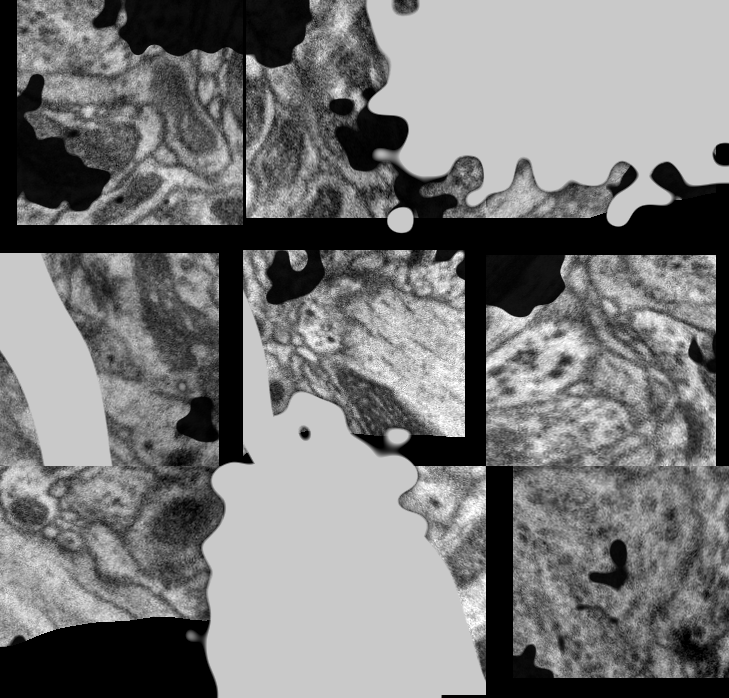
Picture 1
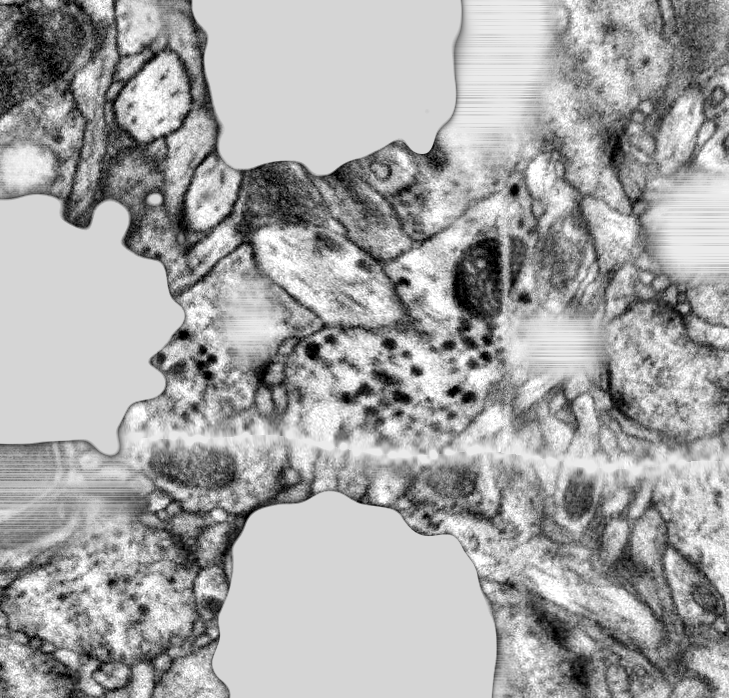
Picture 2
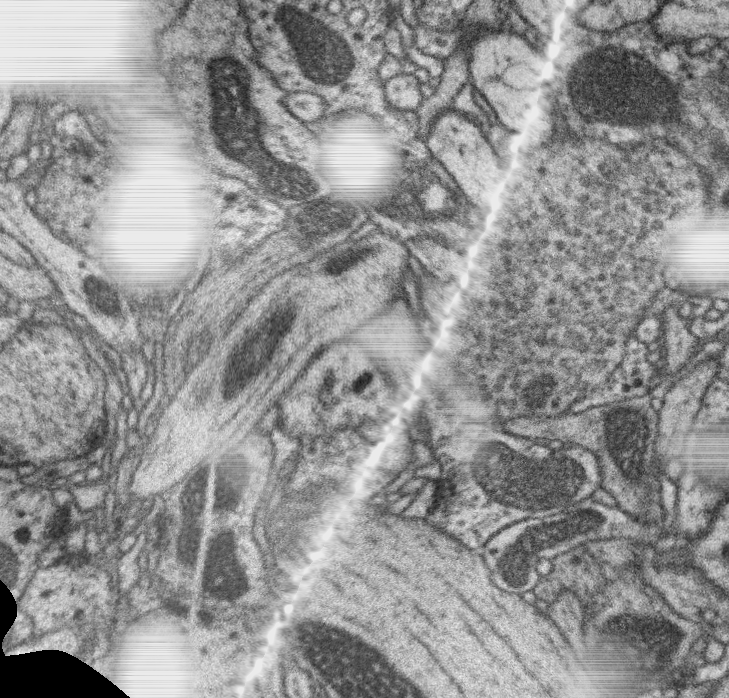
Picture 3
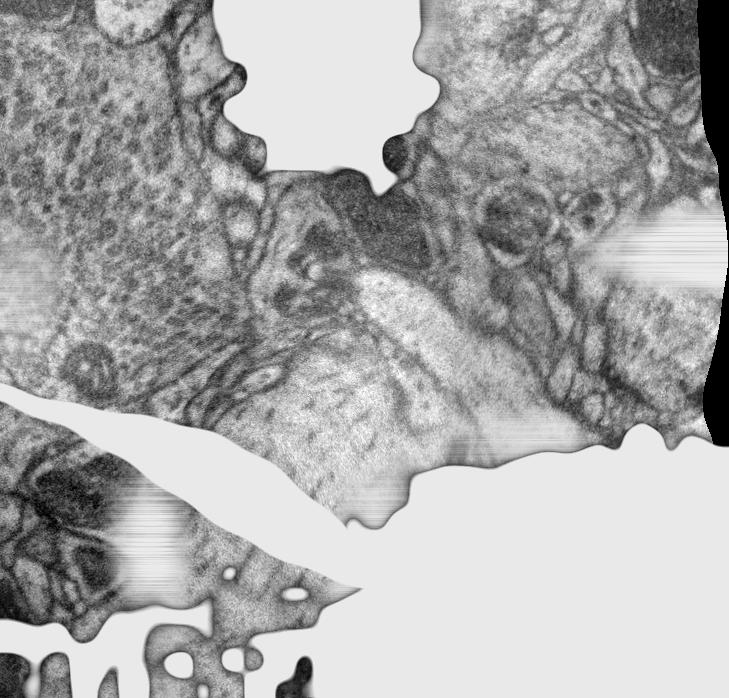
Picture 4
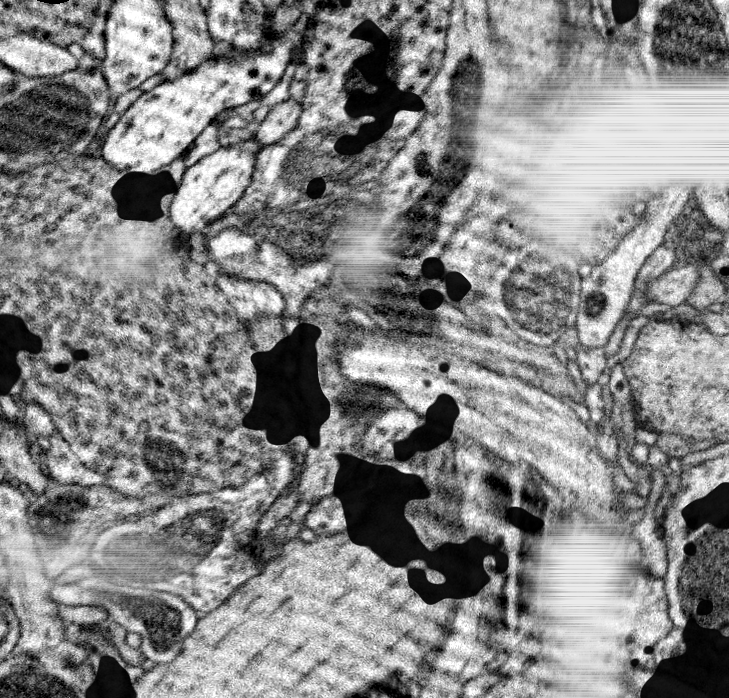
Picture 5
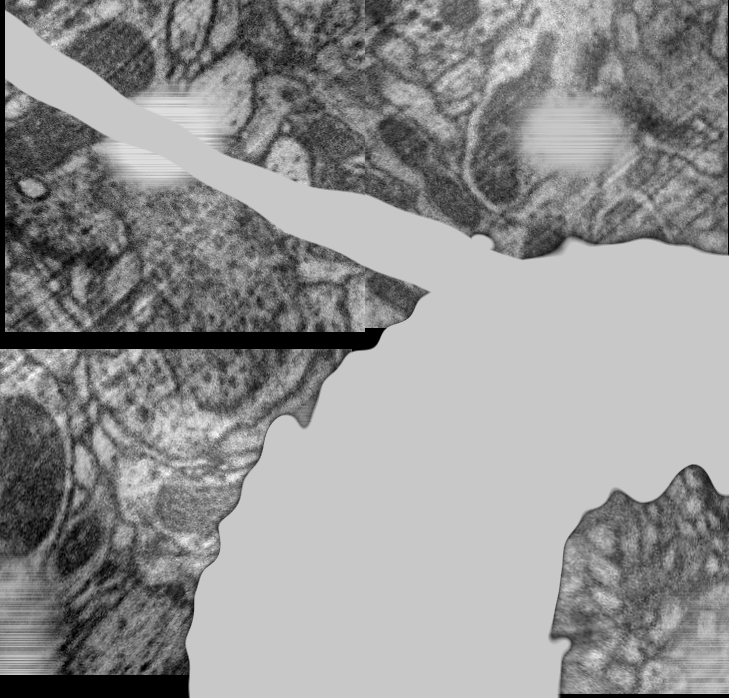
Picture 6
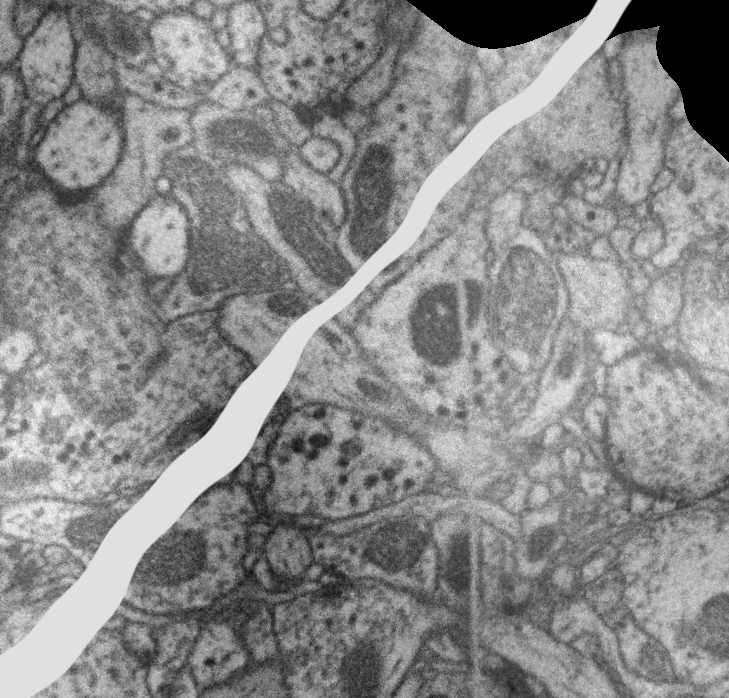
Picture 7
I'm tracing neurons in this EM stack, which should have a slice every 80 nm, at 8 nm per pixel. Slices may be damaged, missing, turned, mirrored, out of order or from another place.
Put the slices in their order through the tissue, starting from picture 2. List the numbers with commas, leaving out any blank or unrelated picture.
2, 7, 6, 1, 3, 5, 4

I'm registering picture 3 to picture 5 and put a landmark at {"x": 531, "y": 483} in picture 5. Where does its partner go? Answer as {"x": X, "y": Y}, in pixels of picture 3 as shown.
{"x": 197, "y": 478}

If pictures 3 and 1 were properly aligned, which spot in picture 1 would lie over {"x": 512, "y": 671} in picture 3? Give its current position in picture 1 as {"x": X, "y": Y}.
{"x": 42, "y": 597}

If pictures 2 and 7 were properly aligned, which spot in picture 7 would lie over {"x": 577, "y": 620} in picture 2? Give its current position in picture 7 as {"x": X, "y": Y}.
{"x": 525, "y": 680}

